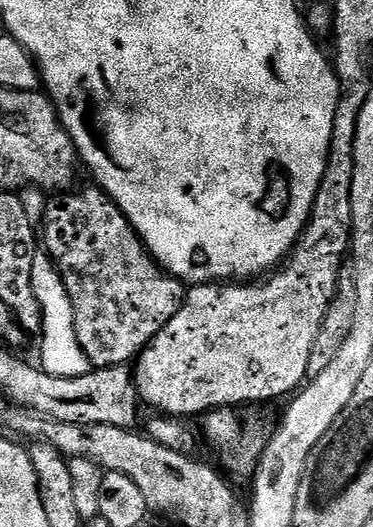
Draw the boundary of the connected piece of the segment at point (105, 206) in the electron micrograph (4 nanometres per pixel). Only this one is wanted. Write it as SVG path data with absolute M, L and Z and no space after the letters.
M97 187L74 192L62 191L47 200L45 217L40 222L40 235L46 239L45 250L50 254L71 297L76 339L91 360L93 368L130 365L162 330L164 323L168 323L168 319L180 311L186 298L187 286L154 260L130 220L107 193Z

